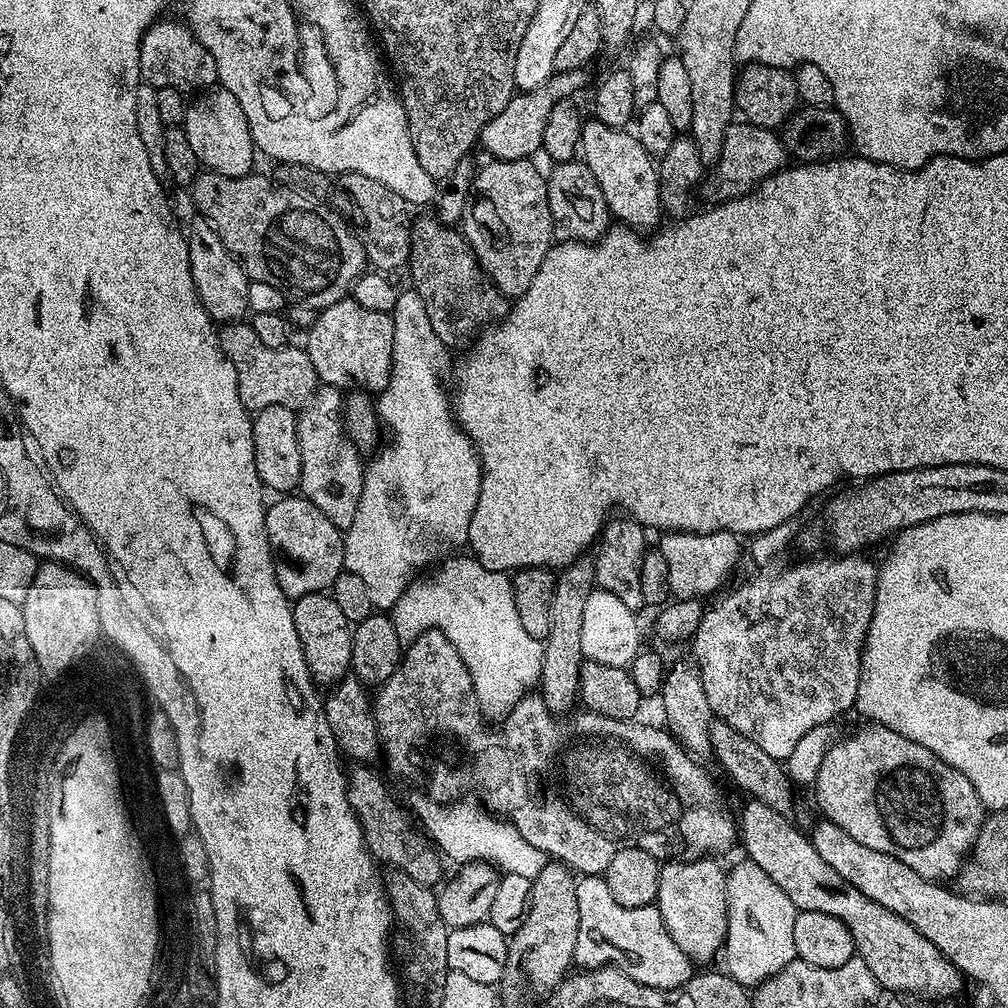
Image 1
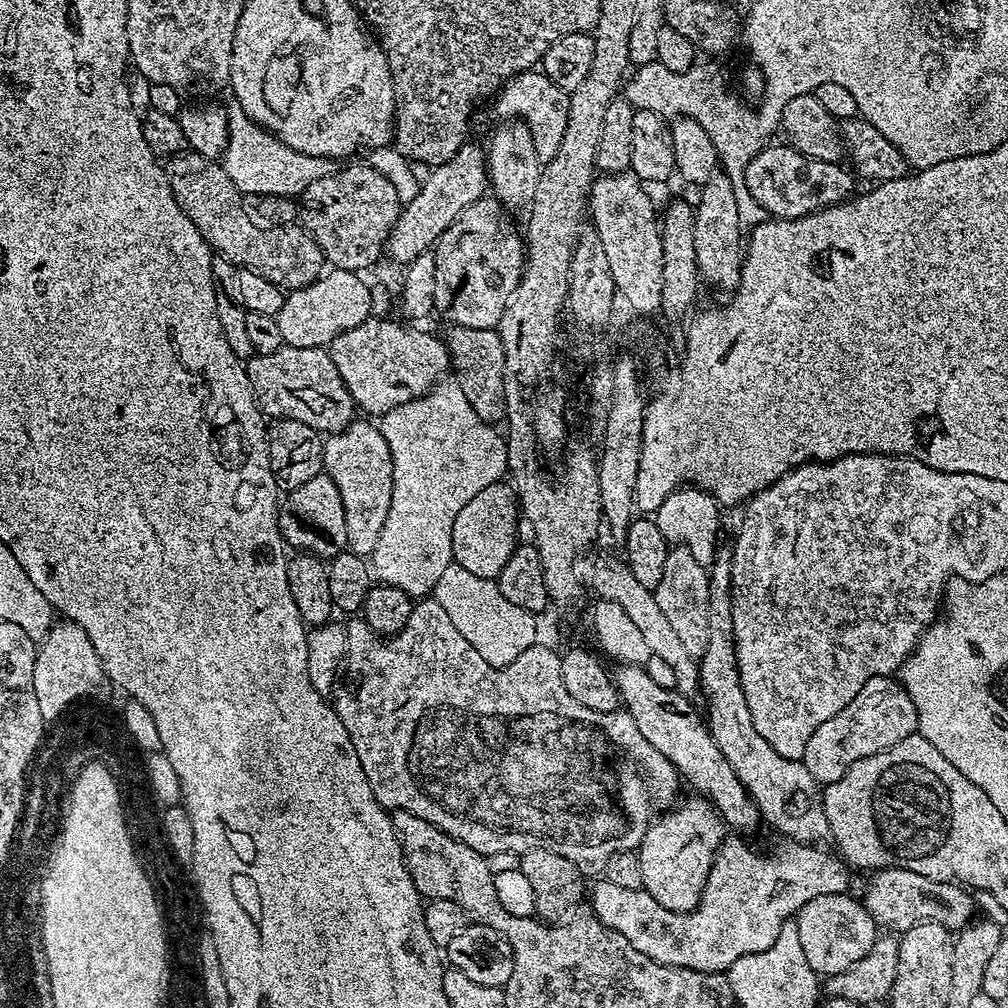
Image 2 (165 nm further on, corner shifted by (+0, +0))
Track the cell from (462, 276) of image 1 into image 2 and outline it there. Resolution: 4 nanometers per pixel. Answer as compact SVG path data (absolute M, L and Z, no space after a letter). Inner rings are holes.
M453 324L447 329L446 343L450 357L450 368L458 386L462 386L462 394L474 406L478 418L495 425L496 420L503 421L506 416L504 406L504 371L506 370L506 350L502 346L502 338L496 328L467 328Z

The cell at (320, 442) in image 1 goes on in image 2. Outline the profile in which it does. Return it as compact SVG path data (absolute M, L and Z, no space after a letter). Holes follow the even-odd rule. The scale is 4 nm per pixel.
M356 418L342 431L331 433L324 440L323 471L338 486L338 494L342 494L347 551L371 557L374 546L378 546L378 534L386 526L386 514L390 514L390 494L394 494L394 462L379 427L371 419Z

